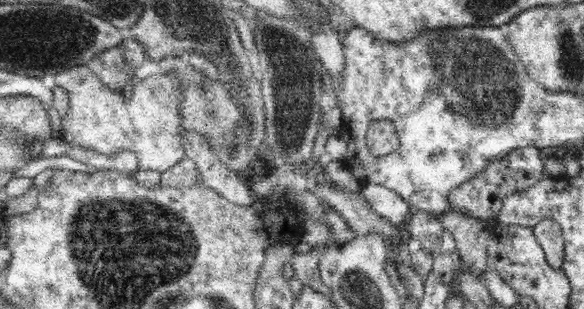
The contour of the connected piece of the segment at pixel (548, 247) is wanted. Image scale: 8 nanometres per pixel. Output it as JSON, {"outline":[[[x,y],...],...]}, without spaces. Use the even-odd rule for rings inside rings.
{"outline":[[[542,220],[533,228],[546,260],[552,268],[561,268],[564,260],[564,237],[560,225],[555,220]]]}

